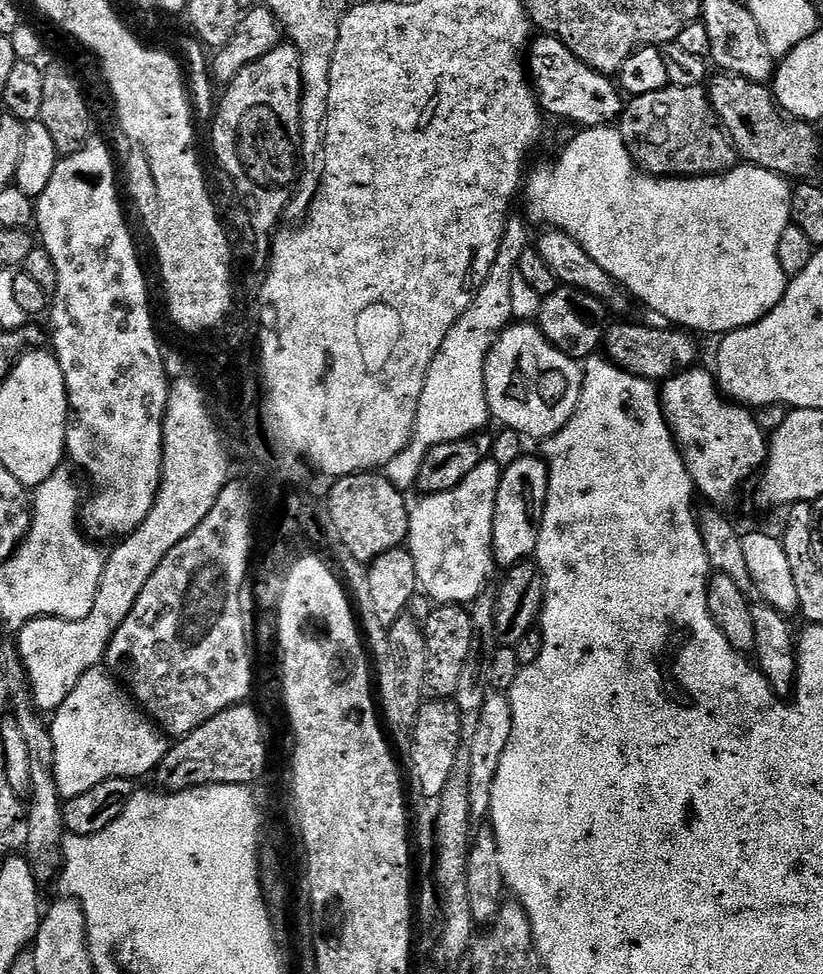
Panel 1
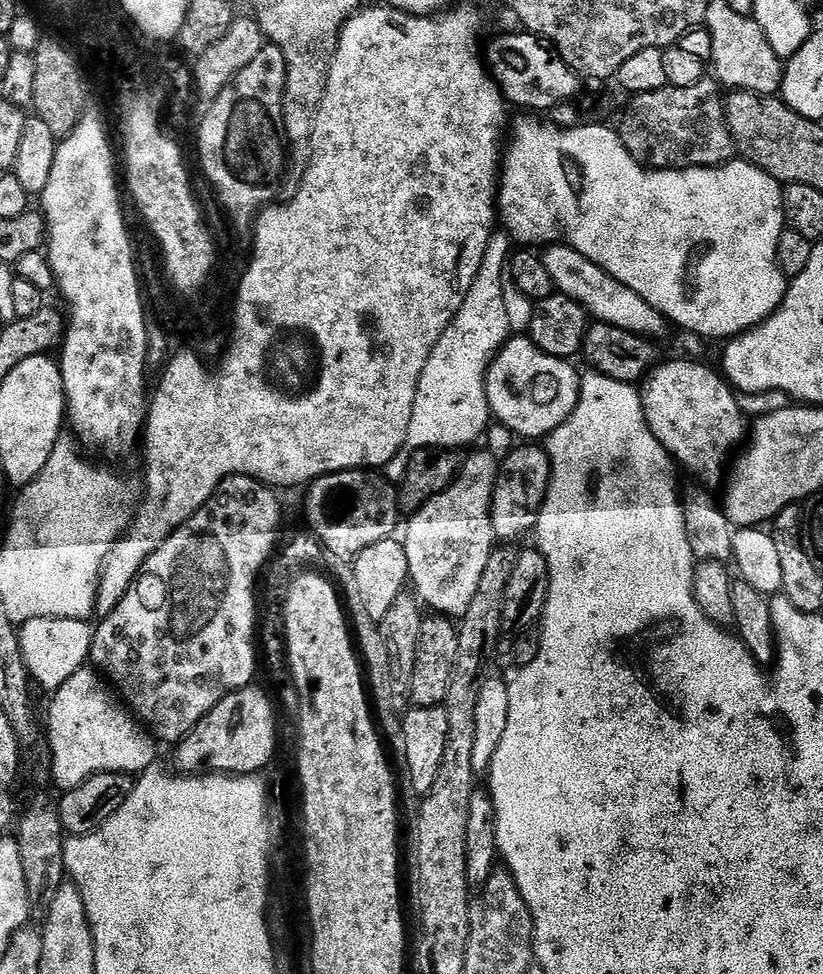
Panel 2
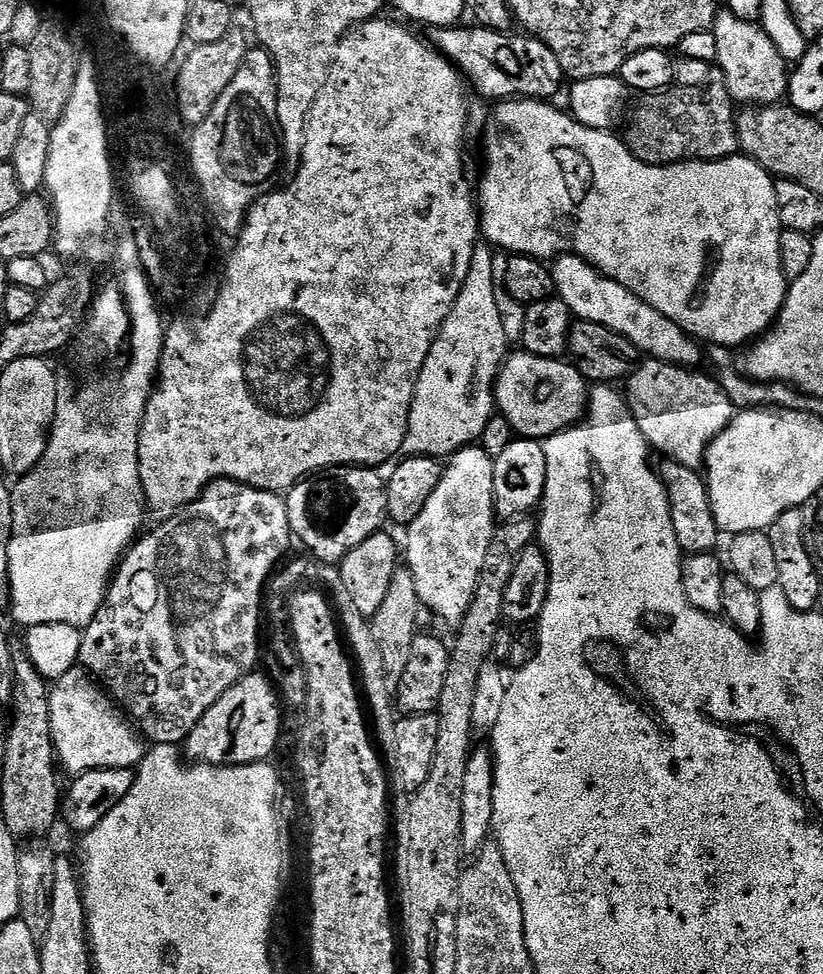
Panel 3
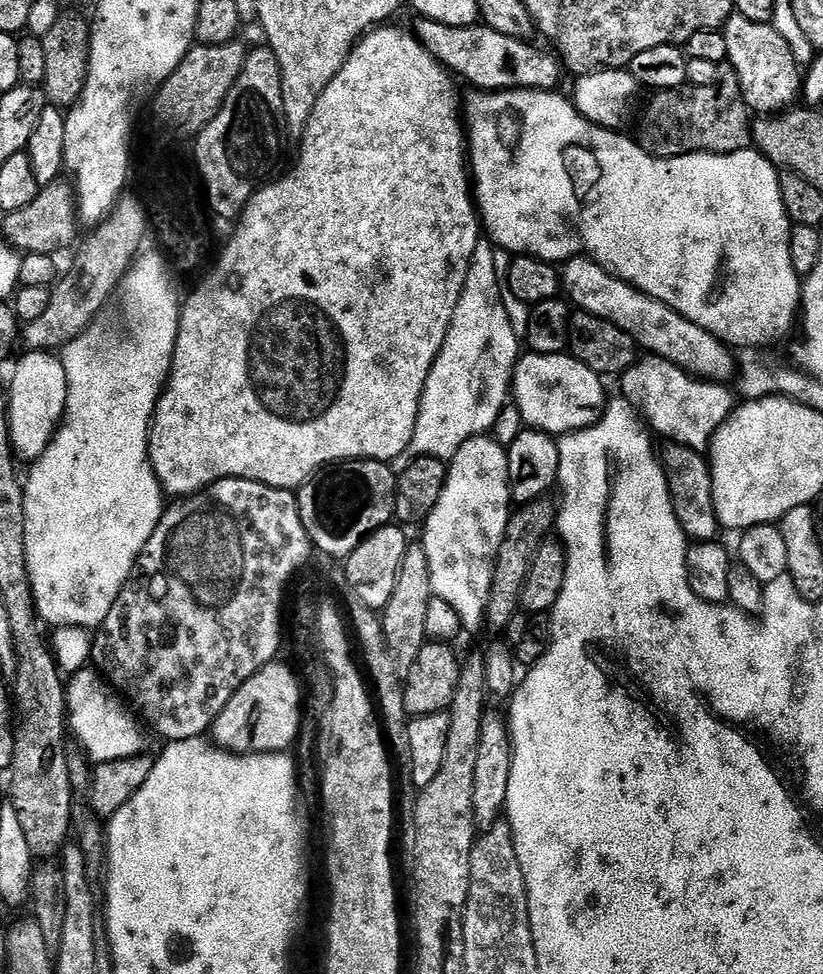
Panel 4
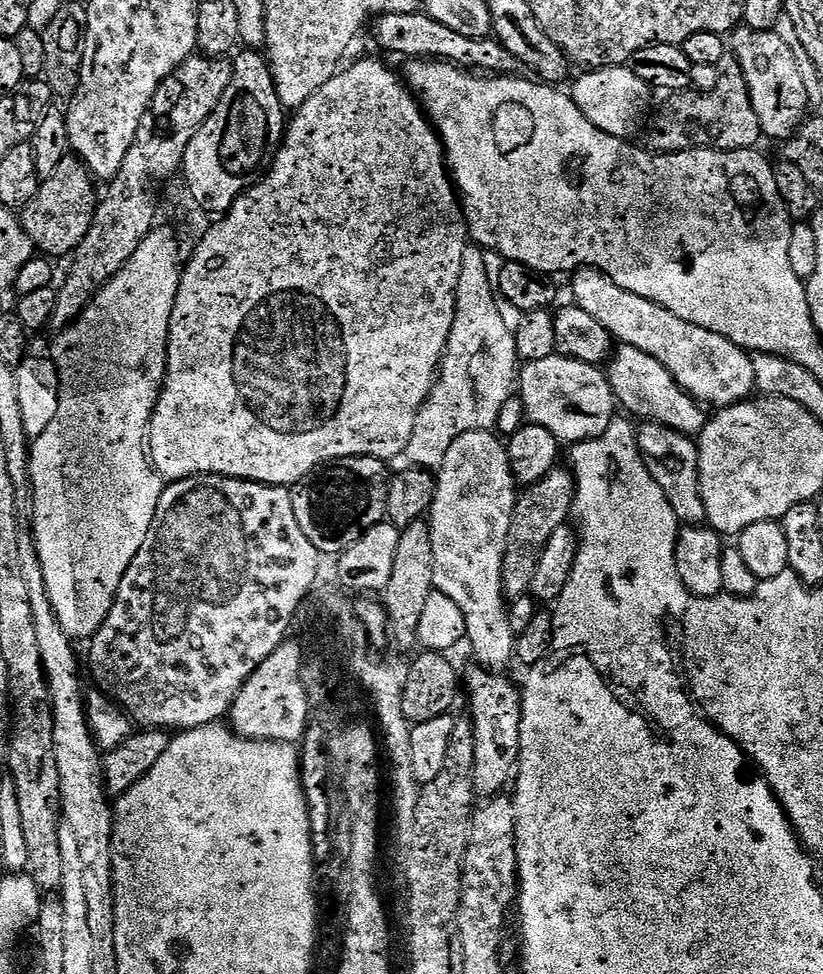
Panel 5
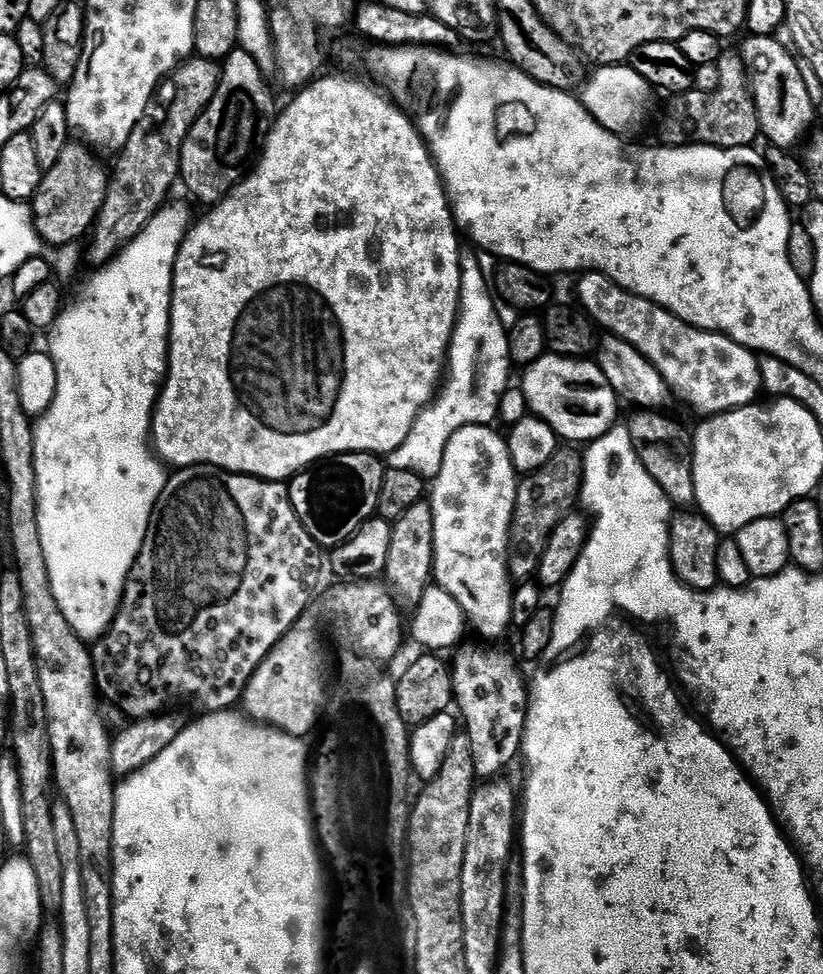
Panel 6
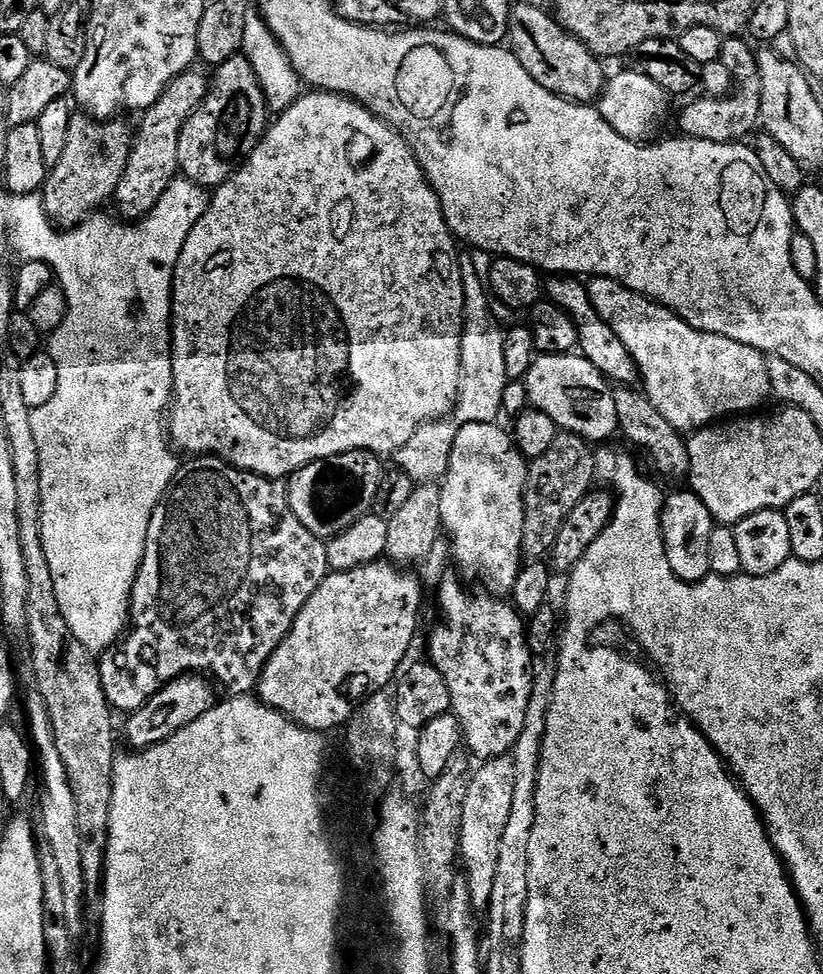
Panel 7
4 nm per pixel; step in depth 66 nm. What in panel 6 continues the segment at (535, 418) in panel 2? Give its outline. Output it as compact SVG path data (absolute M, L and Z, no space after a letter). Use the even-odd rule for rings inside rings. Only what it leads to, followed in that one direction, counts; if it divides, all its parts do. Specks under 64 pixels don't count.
M545 354L523 369L522 387L525 398L529 402L534 401L535 415L545 420L561 441L591 442L617 427L616 392L610 386L606 374L602 374L599 363L592 361L591 364L590 361L588 358Z

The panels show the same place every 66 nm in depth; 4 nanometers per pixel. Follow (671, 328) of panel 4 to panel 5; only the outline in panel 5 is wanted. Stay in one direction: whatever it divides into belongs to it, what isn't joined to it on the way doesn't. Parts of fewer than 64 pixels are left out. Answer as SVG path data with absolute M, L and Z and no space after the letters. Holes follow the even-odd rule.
M583 267L571 273L570 280L572 280L572 296L576 299L573 300L575 307L586 310L590 318L598 318L598 322L602 322L602 326L606 326L606 330L612 335L613 341L635 348L638 352L645 352L647 356L657 360L676 379L676 385L688 392L701 405L713 404L713 409L719 410L728 408L731 404L739 404L753 395L756 379L752 356L734 342L722 338L722 334L714 334L710 330L702 330L702 326L682 322L682 318L670 314L670 310L646 298L638 298L638 294L622 290L597 268Z

